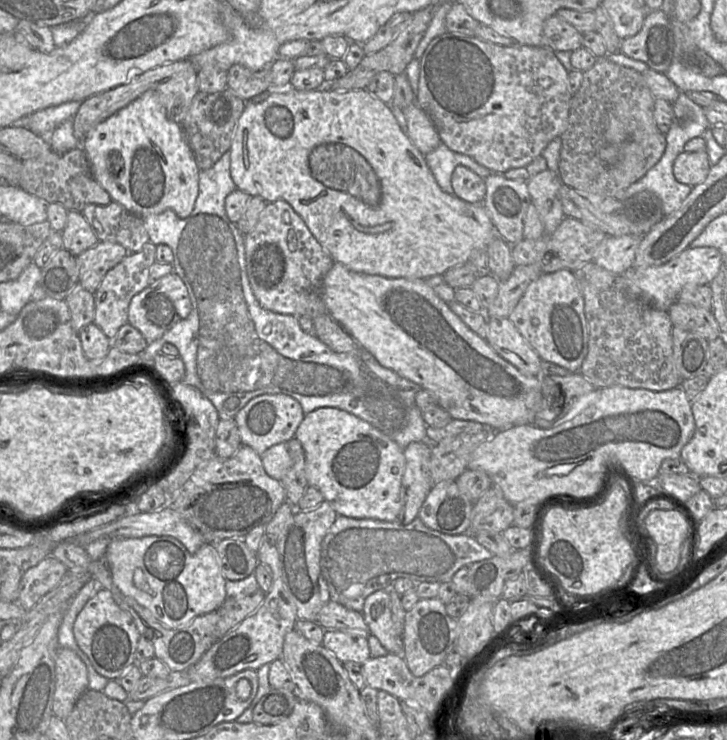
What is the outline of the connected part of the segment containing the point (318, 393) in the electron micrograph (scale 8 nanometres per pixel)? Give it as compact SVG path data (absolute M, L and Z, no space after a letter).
M226 152L211 168L201 170L199 173L199 193L190 216L180 218L173 210L165 210L159 214L143 217L145 229L149 235L149 242L154 245L164 244L169 246L173 252L173 273L177 274L187 287L192 310L187 318L181 320L169 329L160 339L153 341L164 341L169 345L174 345L179 350L179 356L185 364L185 376L183 382L200 390L216 408L220 420L233 419L235 415L253 398L264 394L283 394L297 400L306 414L320 408L333 407L346 411L359 419L371 424L373 427L396 442L401 448L405 448L410 443L427 441L426 429L420 409L415 406L415 395L420 390L419 387L399 376L394 371L381 366L375 358L367 351L358 347L355 353L337 353L321 342L314 334L305 333L299 324L298 317L286 314L279 314L264 309L256 299L251 289L245 261L245 236L239 231L237 225L230 221L225 210L225 199L233 191L237 190L230 174L230 155Z

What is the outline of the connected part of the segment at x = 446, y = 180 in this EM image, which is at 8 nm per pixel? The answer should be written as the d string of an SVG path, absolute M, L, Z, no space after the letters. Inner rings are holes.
M442 142L425 158L437 183L447 193L453 193L451 179L457 166L466 166L484 179L492 174L491 170L478 164L470 156L454 152Z

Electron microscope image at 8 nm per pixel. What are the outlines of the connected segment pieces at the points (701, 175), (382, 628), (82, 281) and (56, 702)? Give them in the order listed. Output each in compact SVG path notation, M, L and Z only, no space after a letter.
M706 150L682 152L674 161L673 174L678 182L694 187L705 181L711 167Z
M385 590L369 595L361 611L370 635L375 636L388 653L404 658L402 636L398 635L392 621L391 596Z
M99 242L76 257L79 285L95 293L109 270L120 263L129 252L114 242Z
M60 647L56 658L57 687L53 698L53 715L65 719L80 696L88 690L85 663L72 650Z

